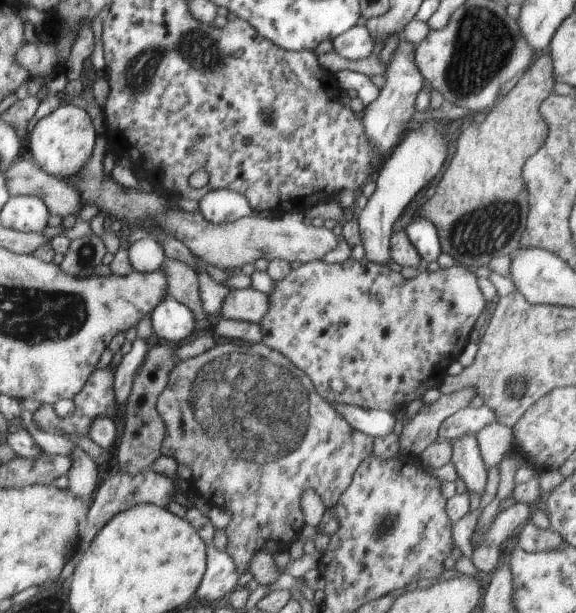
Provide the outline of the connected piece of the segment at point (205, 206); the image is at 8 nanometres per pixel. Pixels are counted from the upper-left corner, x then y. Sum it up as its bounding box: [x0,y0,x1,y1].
[199,189,255,224]

